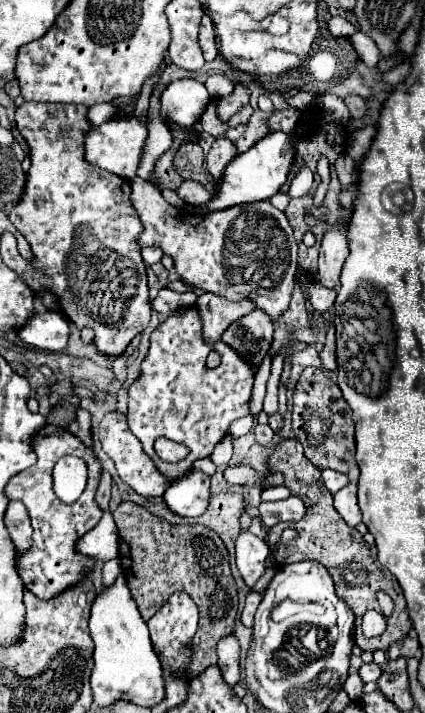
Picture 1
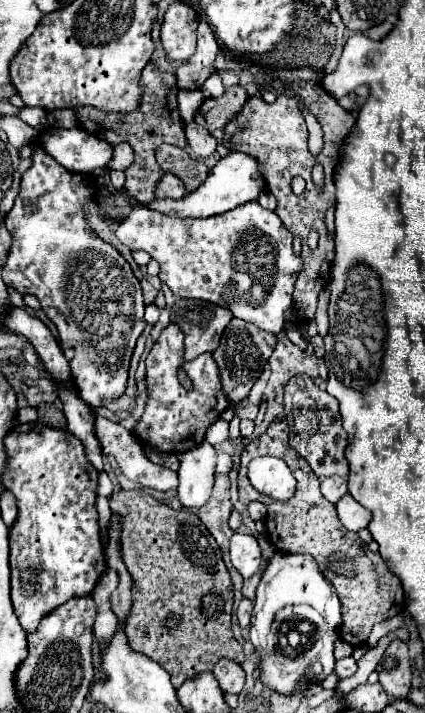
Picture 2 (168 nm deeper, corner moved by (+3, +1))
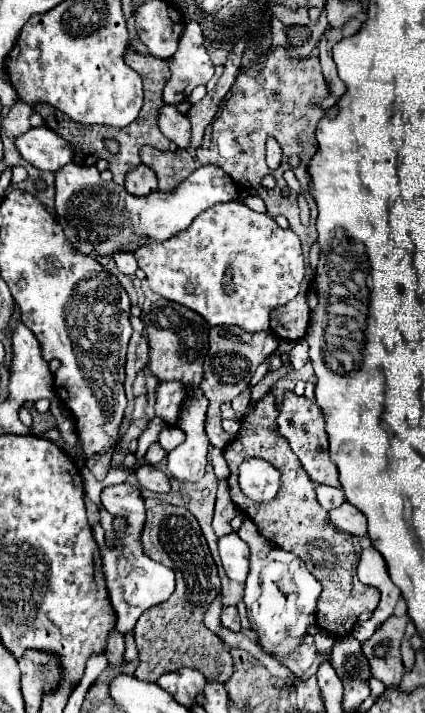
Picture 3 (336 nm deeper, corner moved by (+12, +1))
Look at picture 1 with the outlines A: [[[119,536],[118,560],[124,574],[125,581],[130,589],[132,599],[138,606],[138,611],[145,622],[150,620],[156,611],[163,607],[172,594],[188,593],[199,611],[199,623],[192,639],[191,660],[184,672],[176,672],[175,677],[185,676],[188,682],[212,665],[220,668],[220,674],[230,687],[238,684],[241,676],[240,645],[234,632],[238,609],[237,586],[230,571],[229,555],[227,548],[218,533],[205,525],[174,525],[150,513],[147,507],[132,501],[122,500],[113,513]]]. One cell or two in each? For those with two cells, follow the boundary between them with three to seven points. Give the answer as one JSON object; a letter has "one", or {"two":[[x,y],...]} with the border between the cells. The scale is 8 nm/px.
{"A":{"two":[[232,634],[226,635],[216,645],[217,663]]}}

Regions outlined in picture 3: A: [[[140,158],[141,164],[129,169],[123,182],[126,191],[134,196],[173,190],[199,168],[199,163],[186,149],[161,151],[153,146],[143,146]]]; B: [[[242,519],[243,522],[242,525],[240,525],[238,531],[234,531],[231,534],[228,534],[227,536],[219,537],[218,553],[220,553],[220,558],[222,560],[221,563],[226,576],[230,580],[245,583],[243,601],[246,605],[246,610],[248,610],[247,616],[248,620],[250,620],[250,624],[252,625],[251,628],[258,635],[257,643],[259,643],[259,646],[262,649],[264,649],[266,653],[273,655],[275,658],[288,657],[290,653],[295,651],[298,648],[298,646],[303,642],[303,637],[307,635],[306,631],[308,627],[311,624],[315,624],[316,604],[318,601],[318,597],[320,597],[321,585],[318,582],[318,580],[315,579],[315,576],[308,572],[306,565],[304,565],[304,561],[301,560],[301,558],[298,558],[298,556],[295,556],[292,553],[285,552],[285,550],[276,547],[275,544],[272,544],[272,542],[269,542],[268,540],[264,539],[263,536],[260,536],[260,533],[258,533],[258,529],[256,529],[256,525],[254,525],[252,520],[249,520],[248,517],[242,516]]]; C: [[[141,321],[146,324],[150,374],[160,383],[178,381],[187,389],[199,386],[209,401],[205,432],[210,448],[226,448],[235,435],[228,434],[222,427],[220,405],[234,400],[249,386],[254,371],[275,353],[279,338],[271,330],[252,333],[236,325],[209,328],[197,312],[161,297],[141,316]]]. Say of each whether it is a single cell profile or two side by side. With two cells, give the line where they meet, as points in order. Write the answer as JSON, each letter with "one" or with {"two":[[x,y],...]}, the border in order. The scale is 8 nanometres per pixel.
{"A":{"two":[[141,164],[147,165],[155,174],[158,190]]},"B":{"two":[[236,531],[235,533],[249,550],[248,572],[245,582]]},"C":{"two":[[210,328],[207,337],[207,353],[202,364],[203,375],[199,385]]}}

